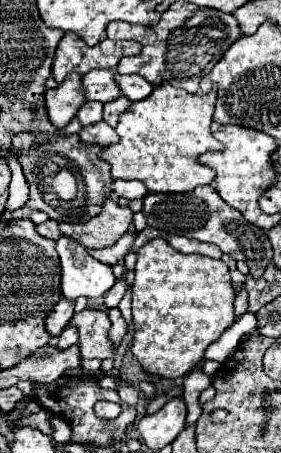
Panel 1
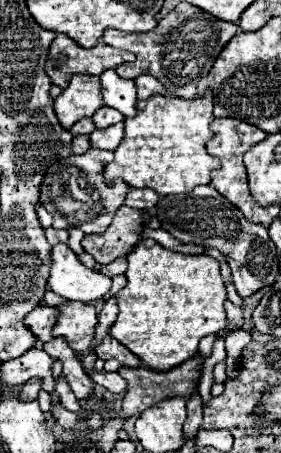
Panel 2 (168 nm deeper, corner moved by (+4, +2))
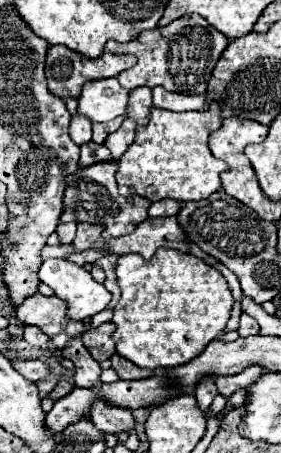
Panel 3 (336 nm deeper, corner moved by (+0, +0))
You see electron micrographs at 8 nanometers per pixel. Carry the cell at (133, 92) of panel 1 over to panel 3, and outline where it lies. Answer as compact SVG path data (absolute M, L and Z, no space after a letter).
M164 87L152 89L152 103L154 107L168 109L168 111L198 111L204 107L204 95L180 95L166 91Z

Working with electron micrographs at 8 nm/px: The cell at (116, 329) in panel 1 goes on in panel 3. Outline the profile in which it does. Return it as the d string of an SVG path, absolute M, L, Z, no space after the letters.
M112 355L112 367L116 369L116 373L118 373L118 377L120 379L144 379L144 377L150 377L154 371L150 371L150 369L140 369L138 365L134 365L132 361L128 361L126 357L122 357L122 355Z

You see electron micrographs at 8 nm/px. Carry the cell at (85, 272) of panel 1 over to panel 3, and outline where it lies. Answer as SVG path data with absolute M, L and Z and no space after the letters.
M46 259L38 271L38 277L42 283L50 285L60 299L64 299L68 303L68 315L70 315L70 319L76 319L76 321L88 321L92 315L96 315L98 311L108 307L108 303L112 299L112 293L104 285L96 283L84 267L80 267L68 259Z

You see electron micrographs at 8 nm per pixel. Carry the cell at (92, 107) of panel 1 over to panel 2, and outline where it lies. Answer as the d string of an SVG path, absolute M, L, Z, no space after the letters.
M80 119L78 123L74 123L72 125L72 129L70 129L70 133L76 137L76 135L90 135L94 131L94 123L92 123L92 119Z

